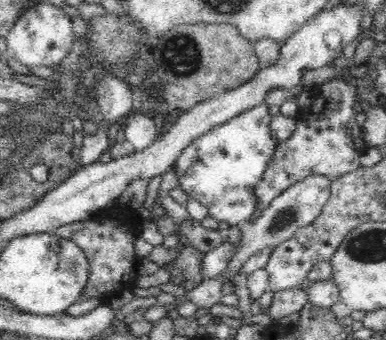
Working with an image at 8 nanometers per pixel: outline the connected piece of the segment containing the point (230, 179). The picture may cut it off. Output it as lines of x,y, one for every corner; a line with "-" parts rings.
264,102
241,112
223,124
210,128
181,152
173,166
179,179
179,187
190,198
203,203
208,208
208,214
218,222
227,222
230,226
241,228
244,223
251,221
253,214
255,214
258,199
256,188
263,181
267,164
269,164
279,142
269,129
272,115
269,113
268,107

